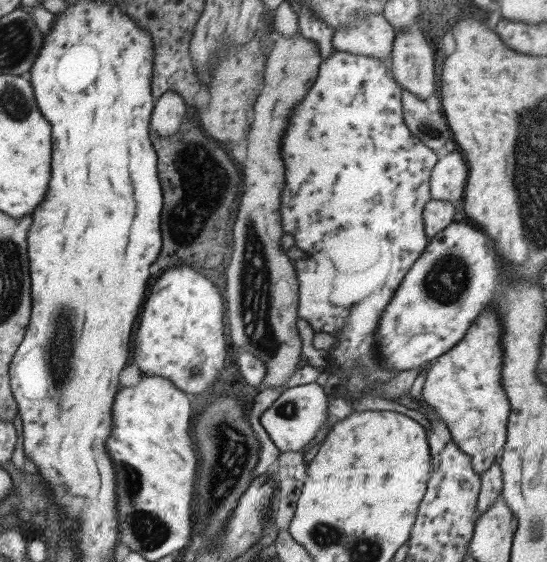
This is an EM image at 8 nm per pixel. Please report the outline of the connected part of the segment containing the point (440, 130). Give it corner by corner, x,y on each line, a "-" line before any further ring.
401,90
401,111
404,126
418,137
428,149
443,153
443,145
452,140
442,113
430,111
424,100
416,98
410,91

